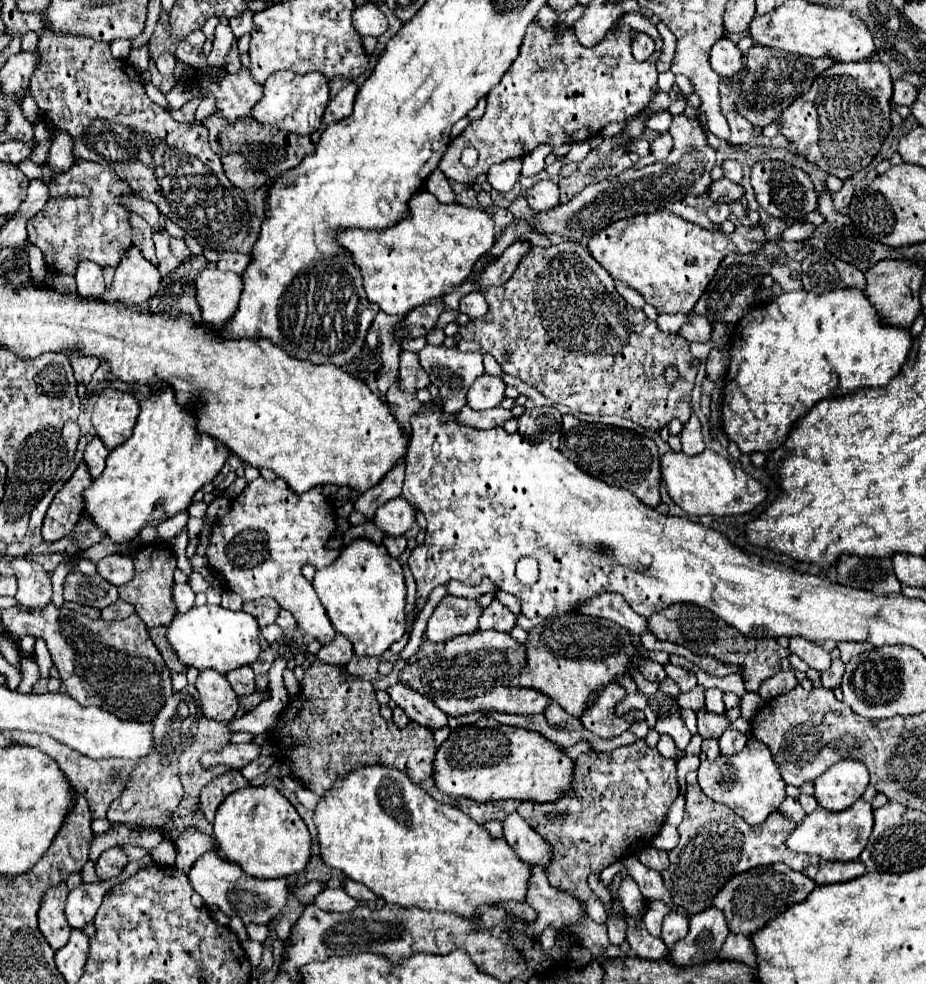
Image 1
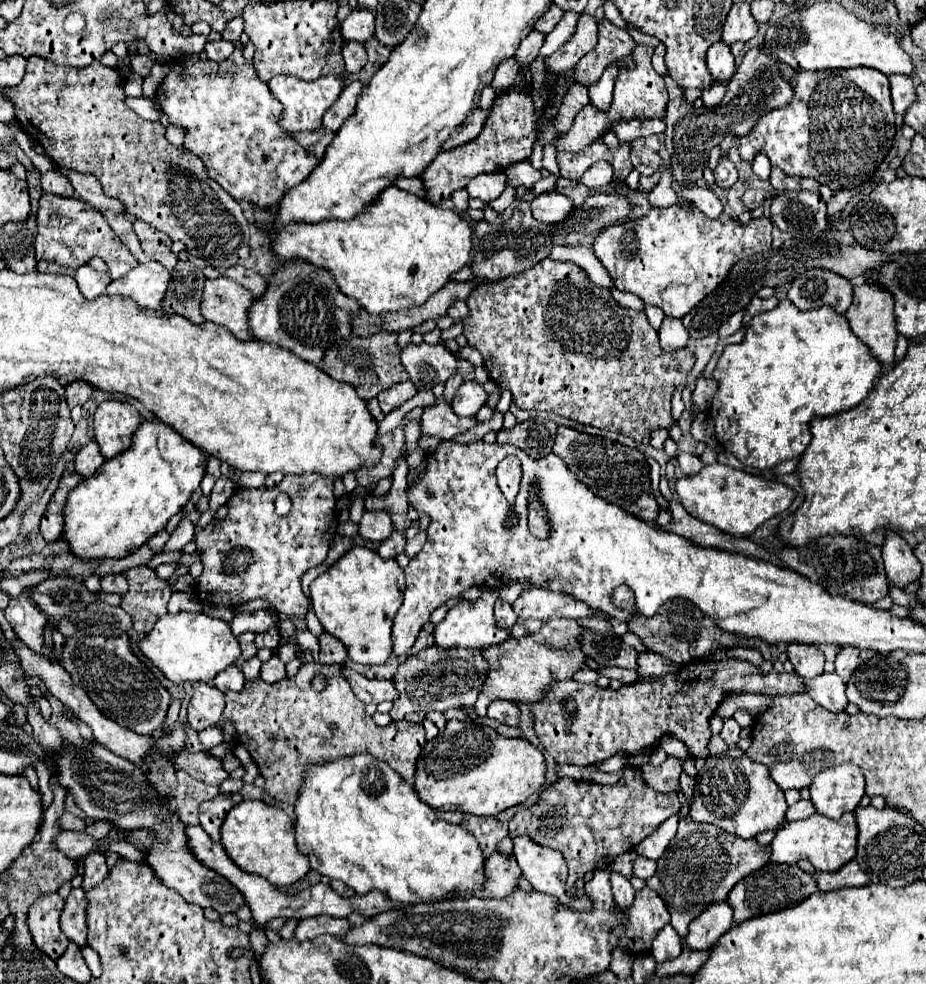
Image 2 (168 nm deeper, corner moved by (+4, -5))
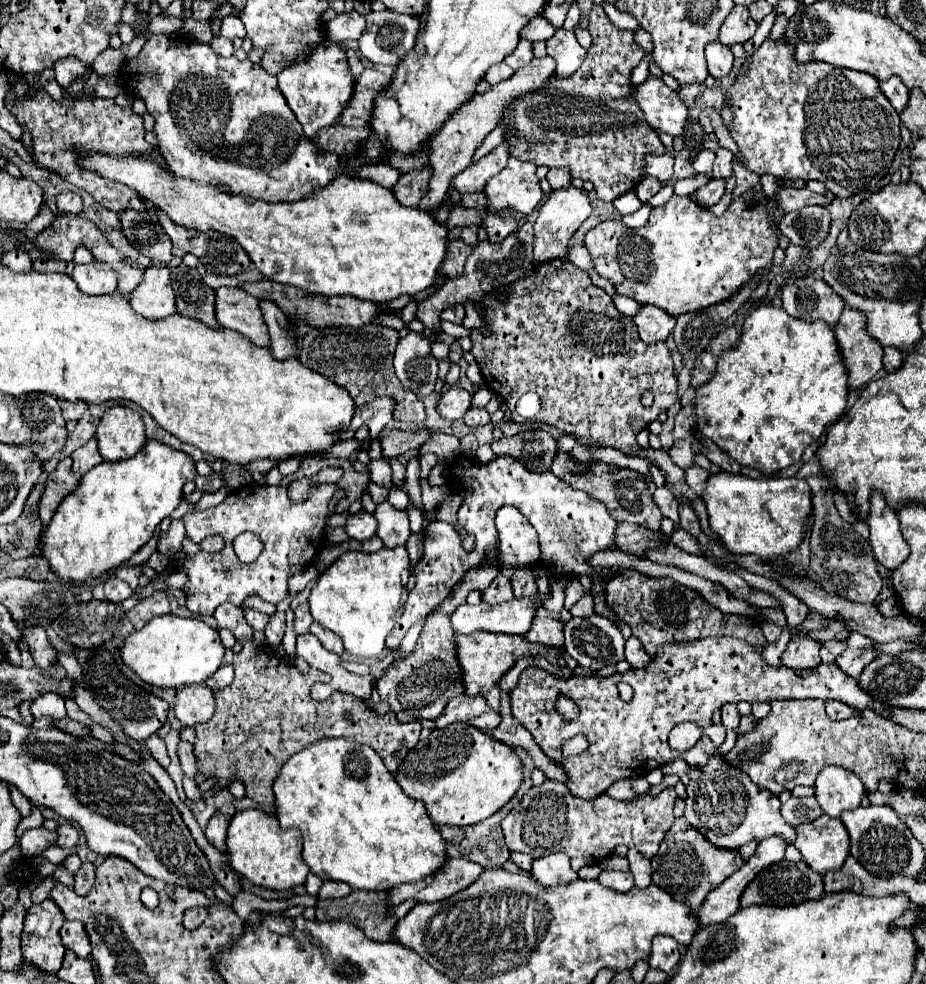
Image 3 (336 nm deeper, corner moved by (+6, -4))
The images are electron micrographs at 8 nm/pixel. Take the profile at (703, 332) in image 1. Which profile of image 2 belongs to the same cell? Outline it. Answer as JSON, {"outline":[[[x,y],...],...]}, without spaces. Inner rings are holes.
{"outline":[[[665,317],[657,333],[659,333],[659,345],[663,351],[683,349],[689,339],[689,333],[683,327],[681,319],[675,319],[675,317]]]}

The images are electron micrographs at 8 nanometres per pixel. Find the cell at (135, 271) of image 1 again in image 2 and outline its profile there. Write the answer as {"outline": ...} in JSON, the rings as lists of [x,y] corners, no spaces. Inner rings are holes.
{"outline":[[[157,261],[139,265],[125,277],[111,281],[107,295],[125,295],[131,297],[139,307],[159,309],[165,297],[171,273]]]}

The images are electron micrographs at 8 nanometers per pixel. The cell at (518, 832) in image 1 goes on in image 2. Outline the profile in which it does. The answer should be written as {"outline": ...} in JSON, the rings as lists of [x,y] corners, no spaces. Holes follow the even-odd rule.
{"outline":[[[515,837],[515,857],[523,871],[523,877],[533,885],[535,891],[555,895],[564,905],[576,911],[590,911],[591,899],[583,895],[580,899],[568,898],[565,892],[567,863],[555,849],[533,845],[529,837]]]}

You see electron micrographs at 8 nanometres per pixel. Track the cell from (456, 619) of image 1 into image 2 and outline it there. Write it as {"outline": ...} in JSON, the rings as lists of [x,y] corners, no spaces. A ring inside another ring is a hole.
{"outline":[[[485,589],[477,601],[459,601],[453,609],[449,609],[447,617],[435,627],[435,643],[443,649],[451,649],[453,645],[469,647],[469,649],[487,649],[491,645],[499,645],[511,637],[511,629],[501,629],[493,615],[493,603],[497,599],[497,589]]]}

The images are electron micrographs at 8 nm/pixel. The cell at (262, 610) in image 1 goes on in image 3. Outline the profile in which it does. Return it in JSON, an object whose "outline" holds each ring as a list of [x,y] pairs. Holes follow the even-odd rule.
{"outline":[[[245,610],[245,620],[249,622],[249,626],[253,630],[265,630],[265,626],[269,622],[269,616],[263,614],[263,612],[257,612],[257,610]]]}

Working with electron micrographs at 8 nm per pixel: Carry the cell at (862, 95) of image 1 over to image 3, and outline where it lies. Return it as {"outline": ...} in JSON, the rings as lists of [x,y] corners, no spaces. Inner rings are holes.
{"outline":[[[765,40],[757,48],[749,72],[727,90],[727,98],[735,114],[731,136],[739,146],[743,166],[755,174],[773,174],[785,180],[821,180],[831,194],[849,198],[859,190],[875,186],[887,174],[899,148],[899,114],[881,92],[875,76],[825,62],[797,64],[793,50],[781,40]]]}

